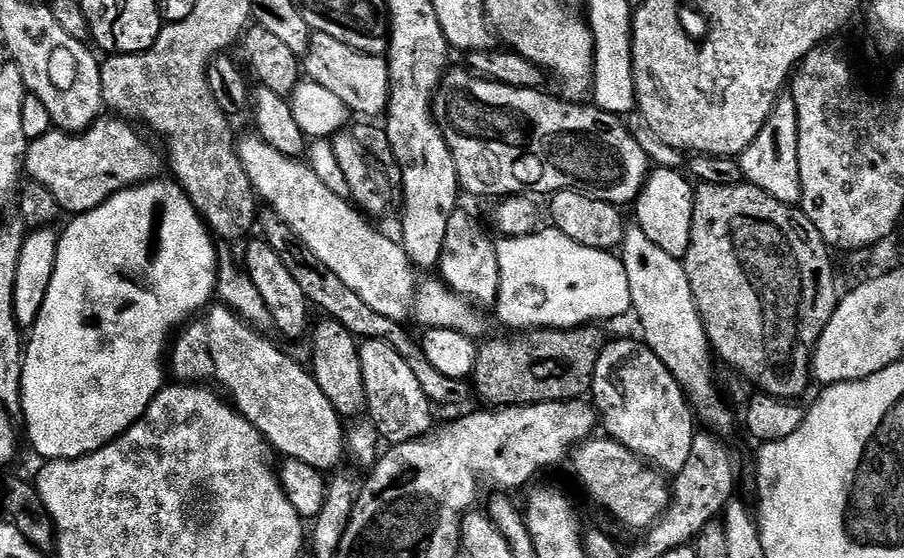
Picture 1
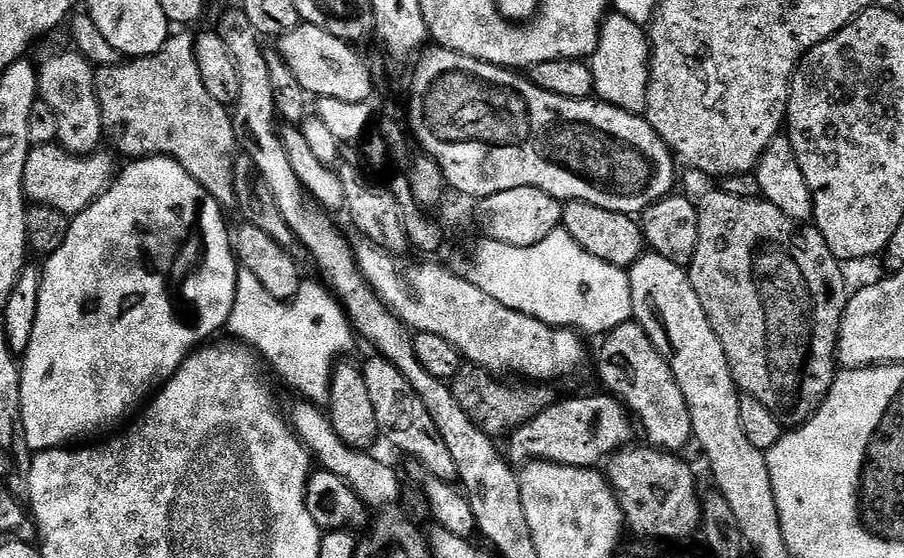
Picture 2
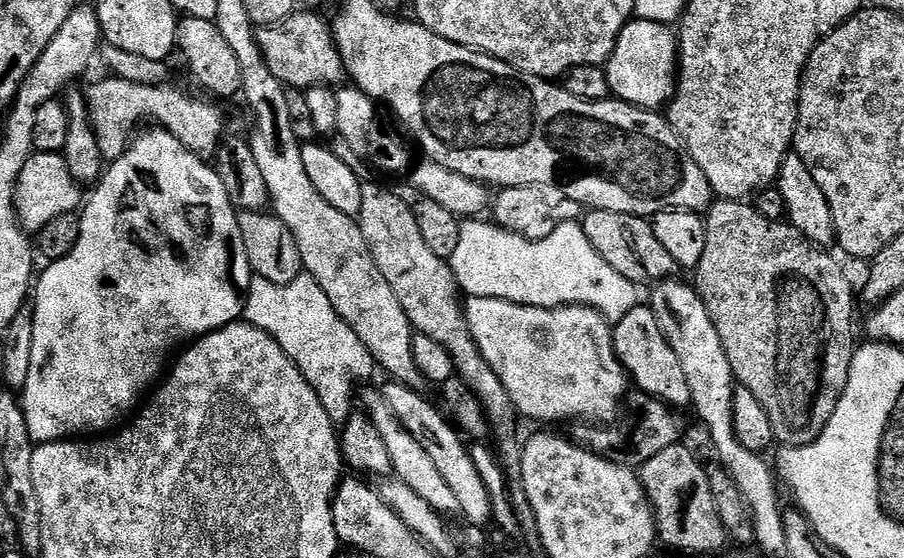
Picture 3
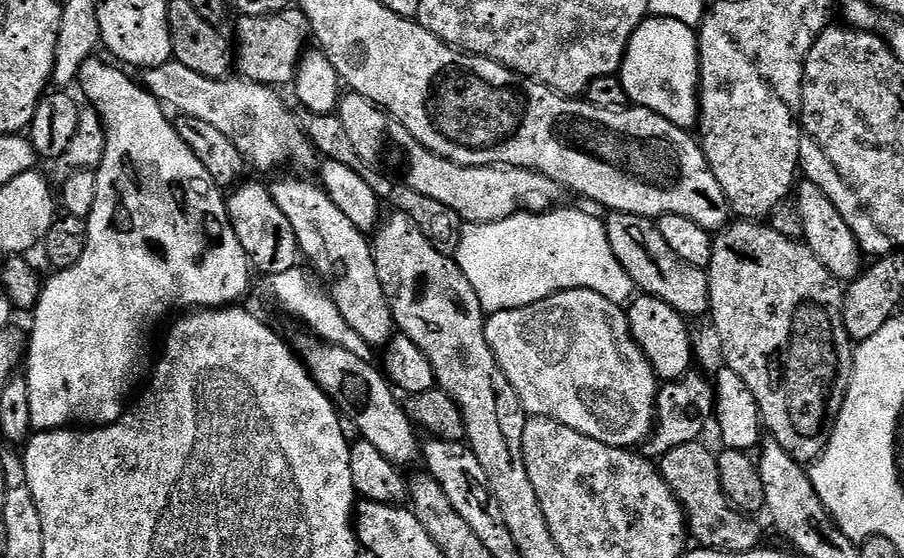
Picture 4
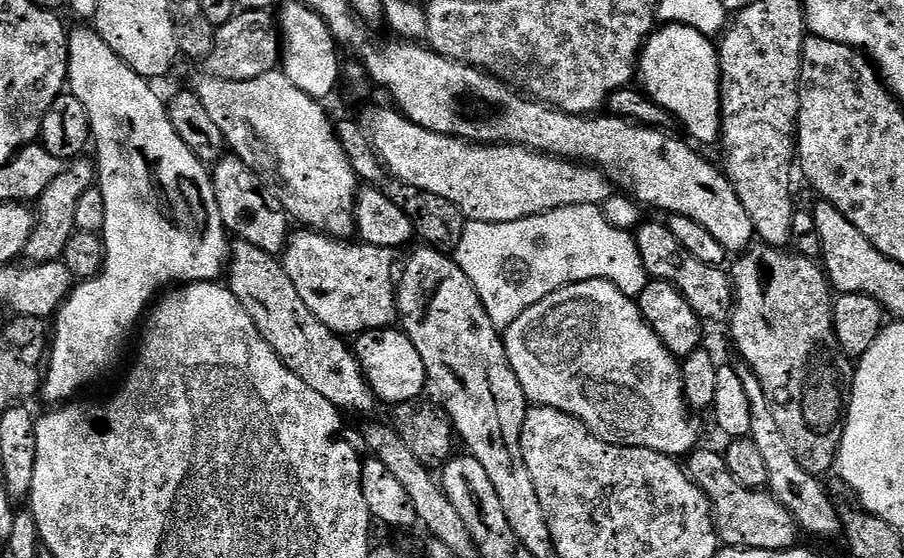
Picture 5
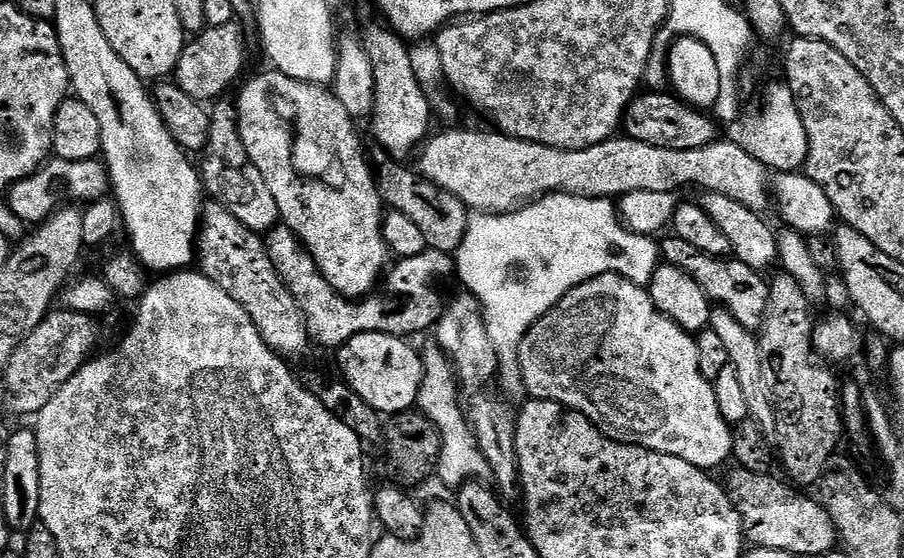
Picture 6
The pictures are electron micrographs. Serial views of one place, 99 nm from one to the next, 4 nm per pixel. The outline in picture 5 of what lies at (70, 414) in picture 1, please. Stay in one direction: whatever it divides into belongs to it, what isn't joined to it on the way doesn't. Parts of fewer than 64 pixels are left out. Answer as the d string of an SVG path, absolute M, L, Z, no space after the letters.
M84 26L81 32L68 32L68 83L70 95L78 98L82 106L86 106L88 121L92 127L92 140L94 148L96 144L95 163L98 165L98 187L102 194L104 203L104 226L102 229L102 239L104 241L104 266L90 280L77 283L64 303L60 305L59 312L54 317L56 323L56 333L50 336L50 355L46 360L46 379L42 384L42 397L48 403L48 406L60 406L65 402L71 401L87 384L95 382L99 376L104 376L112 368L112 363L120 356L120 351L124 348L124 343L128 340L128 335L132 331L137 331L142 317L149 311L150 305L157 299L158 294L163 293L169 286L183 286L186 284L202 284L205 282L216 282L225 275L226 265L230 255L230 233L222 222L222 214L218 210L218 202L214 198L214 186L209 169L199 160L178 138L174 126L170 126L168 109L165 101L160 101L160 96L155 92L153 85L145 77L138 75L110 46L91 27Z

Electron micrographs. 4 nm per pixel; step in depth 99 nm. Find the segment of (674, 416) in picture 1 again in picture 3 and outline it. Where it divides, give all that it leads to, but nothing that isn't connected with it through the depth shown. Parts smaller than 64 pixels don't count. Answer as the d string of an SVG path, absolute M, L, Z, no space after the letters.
M637 306L626 314L626 318L615 321L612 328L612 349L620 359L625 373L636 383L639 391L661 400L677 410L687 409L692 402L690 386L686 386L686 374L682 370L682 362L678 362L678 354L670 350L670 342L662 334L658 326L658 318L654 318L651 307Z

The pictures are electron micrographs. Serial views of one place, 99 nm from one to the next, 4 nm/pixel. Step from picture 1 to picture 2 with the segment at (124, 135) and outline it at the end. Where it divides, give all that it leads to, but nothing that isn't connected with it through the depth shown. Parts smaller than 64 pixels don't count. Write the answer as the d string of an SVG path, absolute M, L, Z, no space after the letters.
M56 142L37 144L26 158L24 195L33 205L45 204L75 218L104 193L104 189L112 183L117 168L118 164L115 164L104 150L91 156L75 156Z

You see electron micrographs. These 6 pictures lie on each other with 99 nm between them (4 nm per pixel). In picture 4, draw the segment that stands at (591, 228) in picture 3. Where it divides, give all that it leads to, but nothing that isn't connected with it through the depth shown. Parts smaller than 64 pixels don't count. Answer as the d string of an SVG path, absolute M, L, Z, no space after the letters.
M621 212L607 217L606 229L610 246L614 250L618 262L622 262L622 270L626 270L626 274L630 274L633 285L643 295L653 296L670 306L674 306L674 310L678 310L680 315L685 318L693 318L692 316L707 317L709 315L712 303L710 302L707 271L682 262L682 258L678 258L678 254L674 254L674 250L670 250L670 245L662 239L662 234L658 230L655 219L647 216L631 216Z

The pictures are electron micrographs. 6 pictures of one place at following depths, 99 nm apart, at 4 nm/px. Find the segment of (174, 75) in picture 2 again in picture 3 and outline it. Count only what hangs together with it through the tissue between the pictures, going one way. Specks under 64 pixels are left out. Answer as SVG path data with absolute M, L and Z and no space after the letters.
M111 74L105 77L105 80L96 80L89 88L83 89L84 101L88 107L88 122L101 156L105 158L121 156L137 131L136 123L144 119L152 120L148 122L163 128L182 146L186 146L194 153L215 153L225 135L224 120L212 105L207 104L210 103L207 99L199 100L198 97L175 88L172 82L139 84L126 82Z

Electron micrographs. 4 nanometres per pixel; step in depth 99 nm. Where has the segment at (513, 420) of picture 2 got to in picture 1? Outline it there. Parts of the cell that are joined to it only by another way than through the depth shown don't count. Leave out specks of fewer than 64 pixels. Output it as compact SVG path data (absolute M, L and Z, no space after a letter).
M600 326L579 328L533 328L519 334L508 334L505 340L488 340L477 347L476 365L472 371L475 395L492 408L522 404L541 404L548 401L576 400L585 397L592 388L594 370L606 343Z

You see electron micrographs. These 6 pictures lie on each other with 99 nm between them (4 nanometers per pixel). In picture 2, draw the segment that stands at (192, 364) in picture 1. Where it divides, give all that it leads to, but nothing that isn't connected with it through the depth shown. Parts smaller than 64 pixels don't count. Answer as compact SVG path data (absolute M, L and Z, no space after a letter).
M309 402L300 405L290 412L290 423L304 447L312 453L315 463L323 471L334 474L354 490L354 494L364 505L372 510L383 510L400 496L400 476L384 460L372 456L371 451L351 448L342 442L342 438L332 429L332 417L323 407Z

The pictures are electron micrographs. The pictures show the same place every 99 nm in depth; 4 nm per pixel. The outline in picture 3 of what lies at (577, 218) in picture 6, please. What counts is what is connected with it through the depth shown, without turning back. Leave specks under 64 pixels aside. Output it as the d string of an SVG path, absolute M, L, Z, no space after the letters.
M472 218L461 223L457 245L450 257L452 273L456 279L459 291L465 292L465 297L498 298L509 300L515 304L538 306L539 308L560 308L563 304L581 304L600 312L604 319L615 322L626 318L630 310L638 306L636 300L637 285L622 278L610 262L606 262L590 246L583 227L579 223L559 224L548 237L541 240L528 240L517 233L508 232L495 222L483 224L483 219Z

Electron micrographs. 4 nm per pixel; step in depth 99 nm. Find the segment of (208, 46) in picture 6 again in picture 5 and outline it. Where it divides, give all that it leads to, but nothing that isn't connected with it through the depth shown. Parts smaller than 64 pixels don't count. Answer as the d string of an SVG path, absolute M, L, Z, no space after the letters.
M237 11L226 26L215 29L206 60L207 56L207 75L230 82L246 82L250 78L262 78L262 74L277 71L282 60L282 37L277 17L271 11Z

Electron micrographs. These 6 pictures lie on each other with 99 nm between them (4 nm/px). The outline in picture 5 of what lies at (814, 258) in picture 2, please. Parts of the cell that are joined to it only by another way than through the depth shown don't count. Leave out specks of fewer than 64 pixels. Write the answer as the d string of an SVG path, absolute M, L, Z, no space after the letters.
M757 243L739 257L730 275L734 285L734 307L730 317L732 340L743 363L758 374L762 390L770 398L778 430L782 430L794 458L810 474L823 477L836 466L836 455L844 433L844 417L848 411L852 387L853 361L836 341L834 326L834 289L821 265L815 259L800 256L793 250L772 248Z

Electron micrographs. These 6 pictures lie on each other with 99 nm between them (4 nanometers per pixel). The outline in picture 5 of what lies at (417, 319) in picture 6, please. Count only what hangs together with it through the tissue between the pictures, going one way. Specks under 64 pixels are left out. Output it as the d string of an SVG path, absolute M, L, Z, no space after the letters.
M297 227L289 235L288 242L284 246L282 253L282 263L286 274L290 278L290 282L294 282L294 290L298 290L298 298L302 298L302 302L306 302L306 307L310 309L310 314L314 314L314 318L318 318L318 322L322 322L322 326L326 326L331 332L335 332L337 336L345 338L355 338L362 332L372 332L375 328L391 328L398 320L398 264L396 268L397 253L391 248L383 248L382 246L370 246L363 242L343 242L335 236L326 236L322 232L316 231L314 228Z

